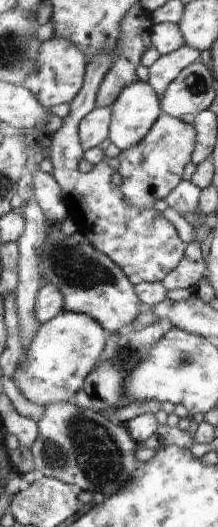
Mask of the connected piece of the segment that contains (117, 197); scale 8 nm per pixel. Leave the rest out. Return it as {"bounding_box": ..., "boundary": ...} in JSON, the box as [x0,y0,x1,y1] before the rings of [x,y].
{"bounding_box":[49,51,187,285],"boundary":[[[112,51],[104,53],[104,55],[96,55],[92,59],[92,63],[88,64],[84,87],[81,88],[76,99],[69,102],[71,109],[68,117],[64,117],[61,127],[50,135],[49,157],[52,159],[52,165],[54,165],[54,171],[51,174],[55,177],[58,185],[60,185],[60,189],[62,189],[62,195],[64,195],[67,207],[67,217],[70,217],[76,223],[77,231],[85,235],[94,249],[102,251],[120,269],[123,269],[126,277],[133,282],[133,285],[146,282],[161,282],[181,263],[187,248],[187,244],[180,239],[172,222],[166,219],[162,212],[156,210],[156,208],[138,209],[138,207],[130,205],[130,202],[126,201],[125,194],[122,193],[120,186],[112,184],[110,177],[117,170],[112,169],[106,161],[94,165],[94,168],[88,173],[82,173],[78,170],[78,163],[84,156],[80,140],[80,123],[97,106],[98,88],[101,87],[101,81],[112,65],[112,59],[114,59]]]}

